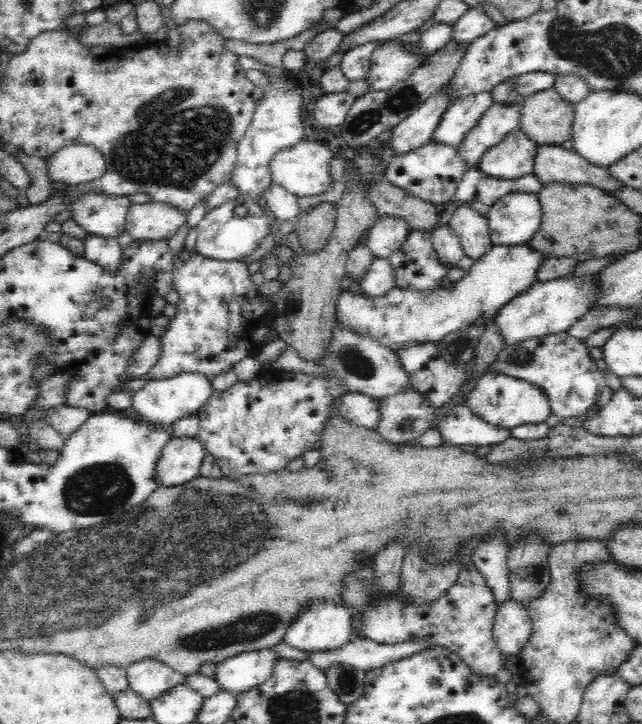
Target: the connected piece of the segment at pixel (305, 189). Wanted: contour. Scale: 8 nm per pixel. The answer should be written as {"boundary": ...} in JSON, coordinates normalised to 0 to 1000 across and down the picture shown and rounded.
{"boundary":[[[464,196],[427,213],[419,227],[422,253],[438,257],[464,272],[508,265],[517,257],[517,247],[511,242],[511,224],[516,218],[519,218],[519,211],[508,199]]]}

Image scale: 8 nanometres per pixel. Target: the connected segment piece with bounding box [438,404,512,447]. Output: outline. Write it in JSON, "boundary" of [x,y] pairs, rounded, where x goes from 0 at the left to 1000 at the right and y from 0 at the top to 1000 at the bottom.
{"boundary":[[[713,559],[701,566],[701,575],[688,579],[682,588],[688,608],[704,615],[769,616],[798,604],[798,594],[766,590],[729,564]]]}

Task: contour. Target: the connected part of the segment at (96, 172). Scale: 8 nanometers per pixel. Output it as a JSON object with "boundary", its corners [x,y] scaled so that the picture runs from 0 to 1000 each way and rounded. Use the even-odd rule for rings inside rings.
{"boundary":[[[132,199],[101,202],[72,220],[72,239],[84,251],[101,251],[109,257],[150,249],[159,243],[165,229],[160,213],[151,204]]]}

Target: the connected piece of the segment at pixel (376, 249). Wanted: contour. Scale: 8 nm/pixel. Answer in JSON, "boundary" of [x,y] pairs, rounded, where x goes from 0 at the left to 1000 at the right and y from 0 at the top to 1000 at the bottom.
{"boundary":[[[598,300],[573,316],[567,334],[584,356],[606,356],[623,345],[639,320],[636,309],[623,301]]]}

